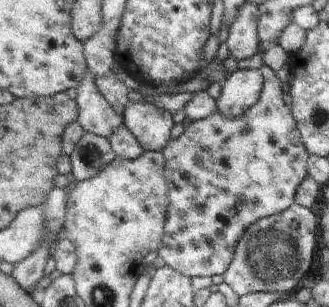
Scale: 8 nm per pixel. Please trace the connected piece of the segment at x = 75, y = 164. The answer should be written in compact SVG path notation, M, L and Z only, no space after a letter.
M86 133L76 144L70 157L73 177L76 182L82 182L96 178L117 154L109 139L94 133Z

